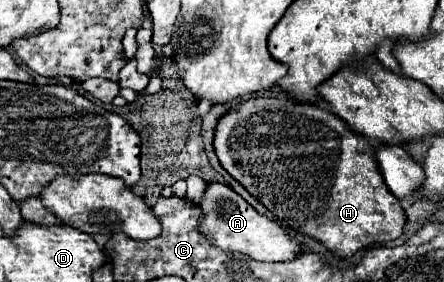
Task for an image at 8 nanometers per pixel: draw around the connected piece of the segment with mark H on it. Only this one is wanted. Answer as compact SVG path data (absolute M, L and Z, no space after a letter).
M285 96L251 98L231 106L219 118L213 148L221 166L267 210L271 210L281 224L289 224L295 232L317 238L335 256L349 258L367 246L397 240L403 234L405 210L399 198L389 192L383 174L379 172L375 158L379 144L357 134L343 136L339 128L333 128L333 122L343 120L321 106L297 104Z

